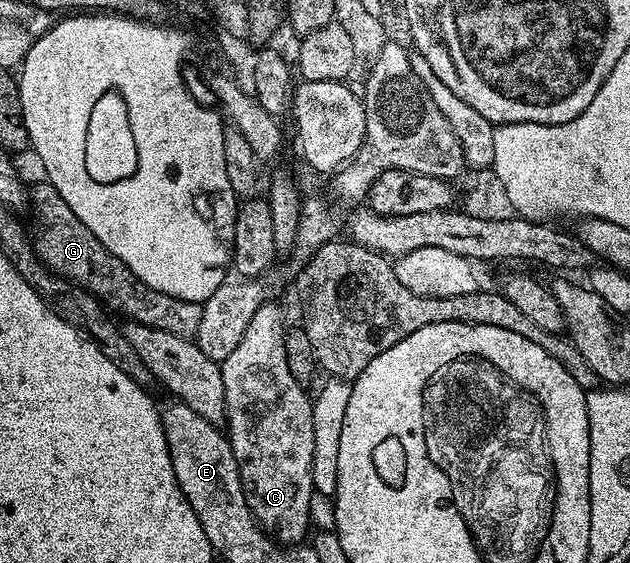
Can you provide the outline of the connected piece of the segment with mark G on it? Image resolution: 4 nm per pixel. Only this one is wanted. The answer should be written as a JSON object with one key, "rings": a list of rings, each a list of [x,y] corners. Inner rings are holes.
{"rings":[[[48,183],[32,186],[31,197],[37,200],[41,208],[41,214],[37,217],[37,237],[32,238],[33,250],[37,252],[37,258],[49,268],[50,273],[57,273],[60,277],[67,277],[74,285],[89,290],[98,301],[104,303],[110,310],[118,309],[122,318],[138,321],[147,327],[159,327],[159,331],[167,331],[171,335],[196,338],[199,331],[199,319],[203,319],[201,305],[196,301],[187,299],[175,299],[175,295],[163,295],[163,291],[155,291],[155,287],[145,287],[137,280],[126,265],[67,207],[63,201],[63,195],[55,191],[55,187]]]}

